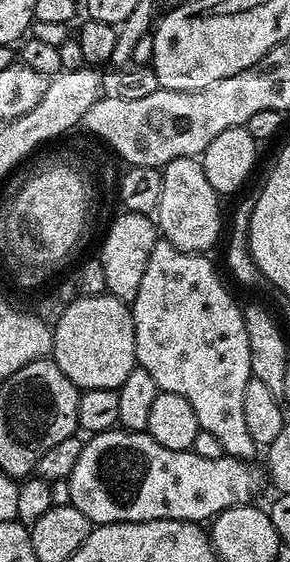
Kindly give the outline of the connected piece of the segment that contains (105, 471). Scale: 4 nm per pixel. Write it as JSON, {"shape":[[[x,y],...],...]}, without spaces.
{"shape":[[[115,427],[95,433],[83,444],[79,457],[68,478],[70,504],[95,526],[124,523],[125,521],[193,521],[206,523],[225,509],[249,505],[255,500],[258,473],[250,461],[223,455],[220,459],[204,459],[193,451],[168,451],[160,447],[145,431]]]}

